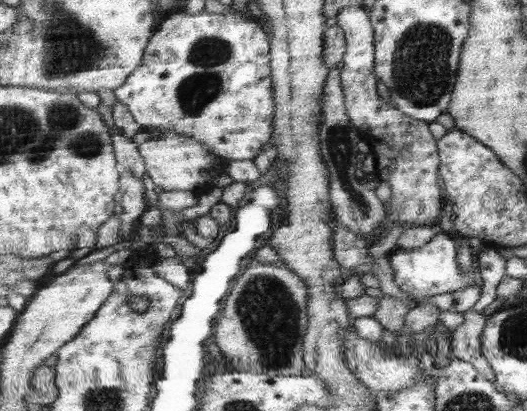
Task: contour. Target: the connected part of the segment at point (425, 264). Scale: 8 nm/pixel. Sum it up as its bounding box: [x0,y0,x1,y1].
[388,231,479,298]

